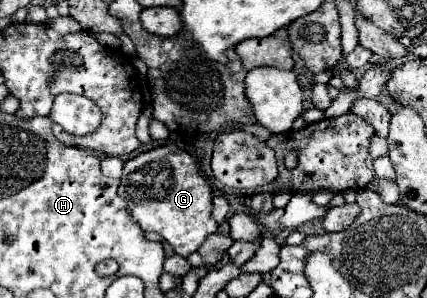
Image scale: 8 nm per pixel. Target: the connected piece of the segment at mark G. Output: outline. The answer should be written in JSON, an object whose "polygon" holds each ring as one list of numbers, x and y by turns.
{"polygon":[[158,144,124,162,124,178,120,186,122,198,128,202,130,214,144,232,158,232,178,256,188,256,216,232,212,218,212,188,198,168,196,160,172,144]]}

